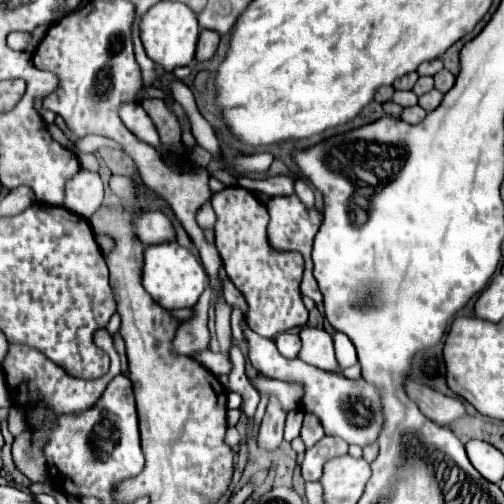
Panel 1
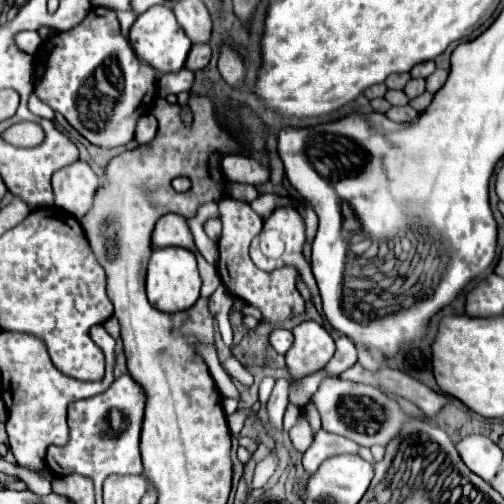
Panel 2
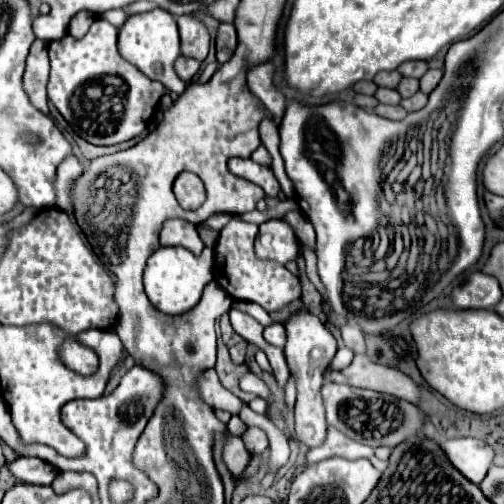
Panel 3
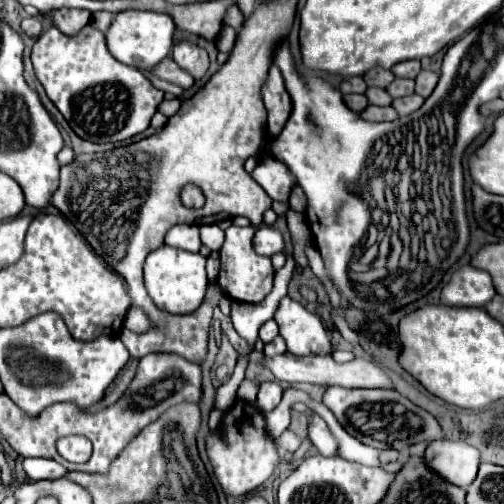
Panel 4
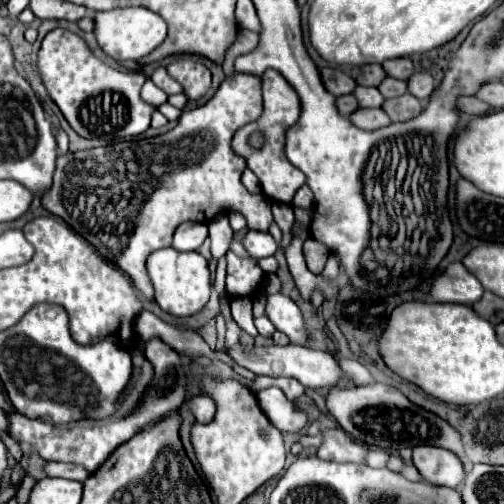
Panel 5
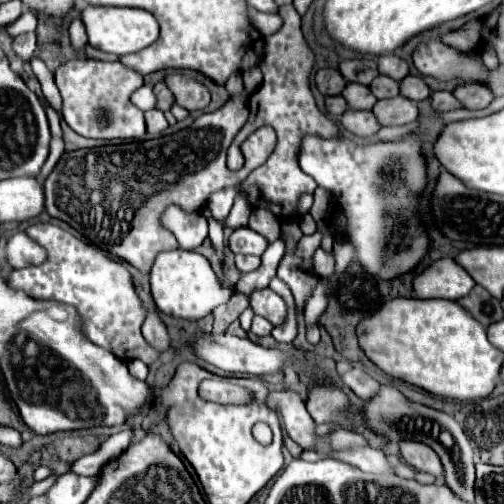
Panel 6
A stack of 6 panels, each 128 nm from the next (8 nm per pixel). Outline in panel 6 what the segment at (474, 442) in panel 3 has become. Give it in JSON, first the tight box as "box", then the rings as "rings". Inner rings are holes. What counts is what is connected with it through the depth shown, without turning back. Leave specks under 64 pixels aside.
{"box":[400,440,442,480],"rings":[[[402,440],[400,442],[400,456],[412,468],[416,468],[420,472],[430,472],[438,480],[442,480],[442,462],[436,456],[436,452],[432,448],[428,448],[426,444],[412,442],[412,440]]]}

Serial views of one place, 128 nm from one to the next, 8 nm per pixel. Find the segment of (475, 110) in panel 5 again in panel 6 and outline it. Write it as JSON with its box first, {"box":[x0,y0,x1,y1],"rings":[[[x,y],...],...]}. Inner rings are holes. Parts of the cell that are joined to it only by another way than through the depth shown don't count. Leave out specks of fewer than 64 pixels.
{"box":[430,90,460,110],"rings":[[[440,90],[440,92],[430,94],[430,106],[434,110],[456,110],[456,108],[460,108],[460,102],[450,92]]]}

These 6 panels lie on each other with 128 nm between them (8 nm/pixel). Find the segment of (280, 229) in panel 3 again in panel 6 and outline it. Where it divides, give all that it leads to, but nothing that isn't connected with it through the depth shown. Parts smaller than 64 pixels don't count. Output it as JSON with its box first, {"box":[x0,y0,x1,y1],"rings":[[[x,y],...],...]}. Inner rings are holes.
{"box":[228,228,268,256],"rings":[[[238,228],[230,234],[228,238],[230,242],[230,250],[234,254],[254,254],[254,256],[262,256],[262,252],[266,250],[268,242],[264,236],[252,232],[250,228]]]}

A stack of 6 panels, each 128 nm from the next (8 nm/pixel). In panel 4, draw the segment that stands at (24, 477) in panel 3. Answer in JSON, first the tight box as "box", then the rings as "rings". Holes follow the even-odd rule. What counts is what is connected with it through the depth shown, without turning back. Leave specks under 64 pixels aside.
{"box":[24,458,68,480],"rings":[[[26,458],[24,470],[30,476],[30,480],[54,480],[68,474],[68,470],[62,464],[46,458]]]}

